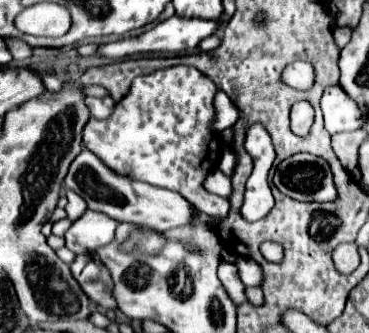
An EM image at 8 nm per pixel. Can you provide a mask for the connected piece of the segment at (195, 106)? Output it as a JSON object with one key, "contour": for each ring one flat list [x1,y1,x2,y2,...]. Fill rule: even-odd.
{"contour":[[186,65,136,77,108,119,90,119,86,123,84,145,114,173,172,189,199,211,226,217,230,201,204,189,204,181,218,167,220,157,220,139,212,129,216,91,218,87,210,77]]}

